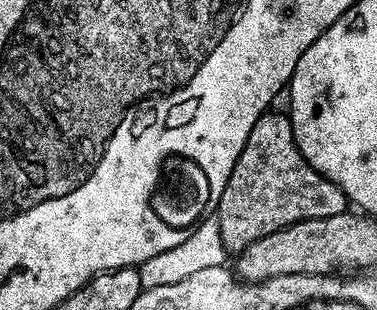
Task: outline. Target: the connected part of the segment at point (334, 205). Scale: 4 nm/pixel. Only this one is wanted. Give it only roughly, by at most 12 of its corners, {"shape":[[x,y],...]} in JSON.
{"shape":[[292,119],[251,126],[215,209],[226,253],[346,211]]}

